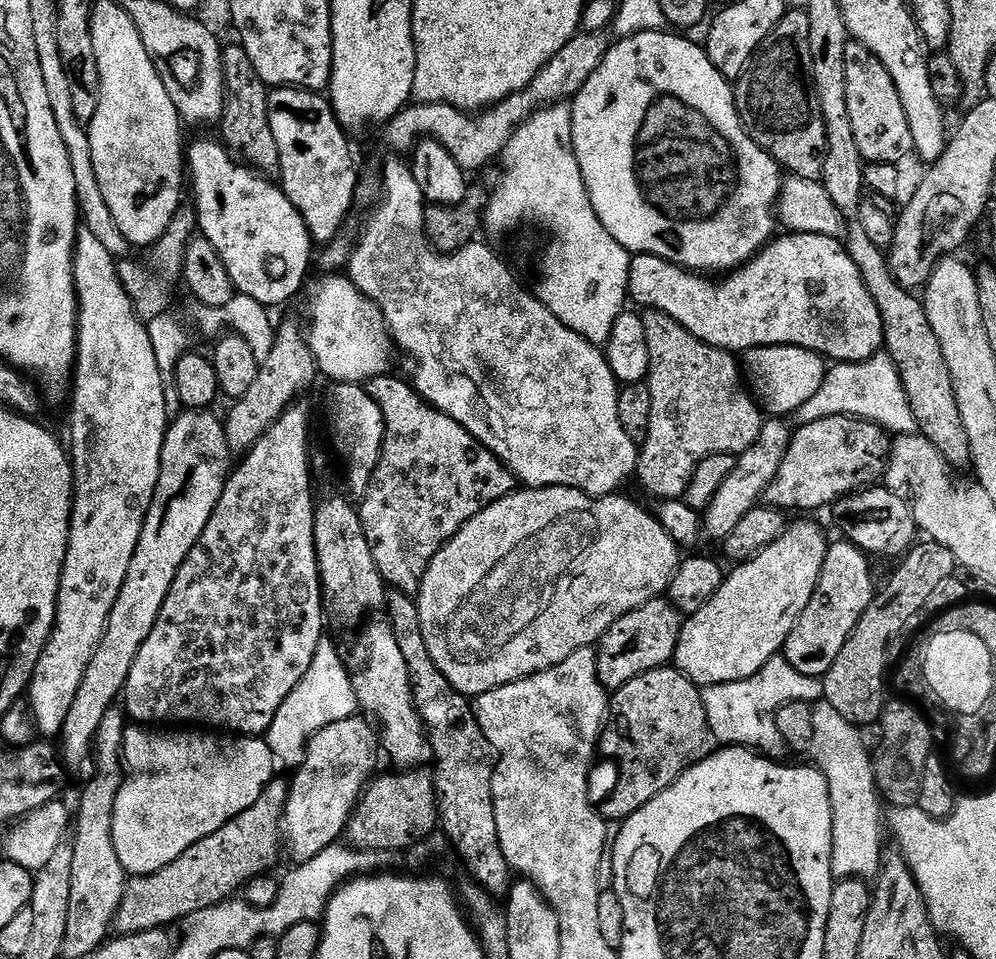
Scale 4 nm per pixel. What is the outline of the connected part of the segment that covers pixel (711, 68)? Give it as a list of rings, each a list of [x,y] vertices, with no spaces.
[[[668,30],[639,32],[633,36],[617,39],[609,47],[606,58],[602,58],[602,66],[598,66],[598,70],[590,74],[586,86],[582,86],[582,90],[570,104],[574,154],[578,158],[578,166],[582,170],[590,202],[602,226],[606,226],[609,234],[623,248],[627,248],[629,253],[657,256],[697,274],[727,274],[747,264],[773,239],[777,231],[775,228],[778,228],[778,216],[774,209],[780,199],[782,169],[776,160],[762,151],[745,132],[744,124],[740,121],[736,109],[736,93],[733,85],[716,69],[714,62],[710,62],[705,49],[701,45],[699,48],[694,41],[687,40],[684,36],[687,35],[673,34]]]

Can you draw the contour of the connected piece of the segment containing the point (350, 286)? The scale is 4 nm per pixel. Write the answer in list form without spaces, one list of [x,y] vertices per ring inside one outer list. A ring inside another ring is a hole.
[[[330,274],[316,288],[316,297],[312,300],[312,321],[306,324],[308,349],[316,360],[316,367],[321,373],[329,376],[329,381],[338,384],[359,384],[383,376],[389,371],[394,353],[394,341],[380,307],[373,300],[361,294],[356,285],[344,274]]]

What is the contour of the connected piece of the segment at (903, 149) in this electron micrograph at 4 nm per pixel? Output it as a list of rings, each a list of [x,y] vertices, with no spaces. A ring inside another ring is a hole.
[[[855,42],[846,46],[846,106],[850,106],[854,142],[858,142],[860,157],[867,163],[899,165],[900,160],[913,155],[910,122],[906,122],[906,110],[902,110],[894,78],[866,46]]]

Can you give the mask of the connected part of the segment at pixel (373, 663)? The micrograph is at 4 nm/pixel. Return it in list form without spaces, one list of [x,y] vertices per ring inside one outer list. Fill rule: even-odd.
[[[387,619],[376,620],[360,636],[360,669],[351,673],[352,685],[356,691],[356,698],[359,707],[363,709],[369,717],[378,719],[384,723],[378,732],[379,739],[382,741],[383,755],[388,755],[392,759],[391,767],[396,770],[412,770],[423,760],[427,761],[430,756],[428,747],[428,737],[424,721],[416,712],[416,703],[412,697],[412,687],[410,686],[410,670],[406,670],[406,658],[402,658],[402,650],[398,647],[398,638],[394,638],[394,630]]]

